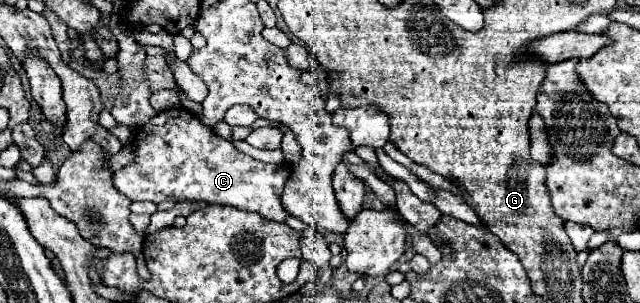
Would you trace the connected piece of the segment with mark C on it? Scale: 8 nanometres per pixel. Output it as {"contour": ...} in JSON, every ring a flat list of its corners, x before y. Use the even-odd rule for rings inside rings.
{"contour":[[172,108,166,112,158,112,152,120,140,126,134,136,134,154,136,154,134,162,114,172,114,188,122,192,124,196,128,196,132,202,150,200,154,204,160,204,168,198,176,202,204,200,210,204,228,204,244,212,256,212,266,220,284,222,288,218,288,214,282,210,280,194,282,194,282,186,286,184,286,178,290,176,290,166,258,162,238,152,230,142,216,136,212,128,204,126,192,112,184,108]]}

